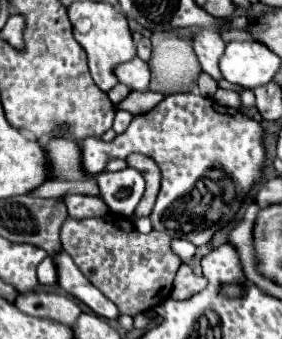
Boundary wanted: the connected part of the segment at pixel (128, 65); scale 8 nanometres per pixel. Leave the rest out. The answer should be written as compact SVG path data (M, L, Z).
M133 58L131 62L125 62L115 68L115 74L121 84L125 84L129 90L145 92L149 90L149 68L147 62L141 58Z

